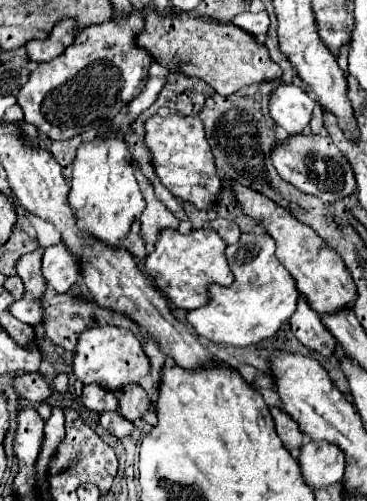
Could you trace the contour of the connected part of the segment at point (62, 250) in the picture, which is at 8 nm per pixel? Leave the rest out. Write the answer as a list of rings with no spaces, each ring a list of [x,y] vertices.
[[[63,241],[45,249],[41,271],[43,271],[43,277],[47,279],[47,283],[53,289],[57,289],[59,293],[67,293],[81,275],[77,255],[69,253],[69,249]]]

